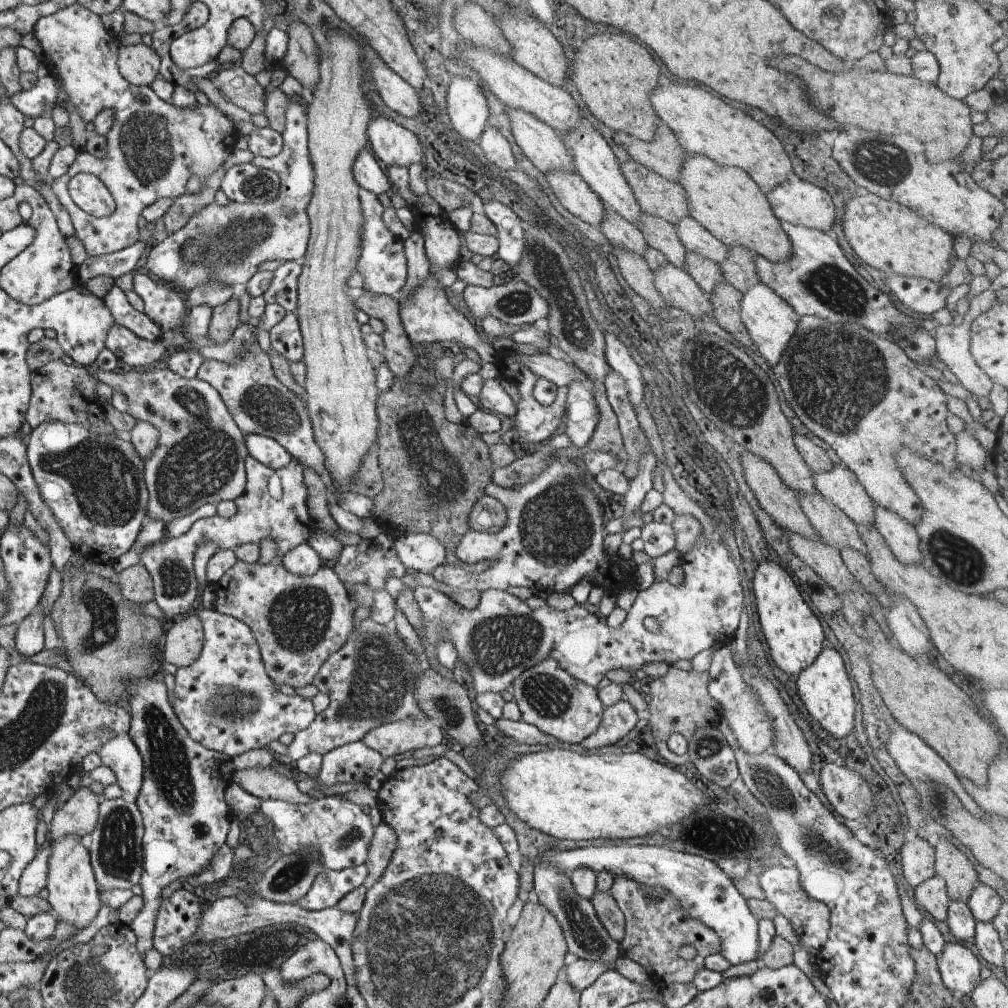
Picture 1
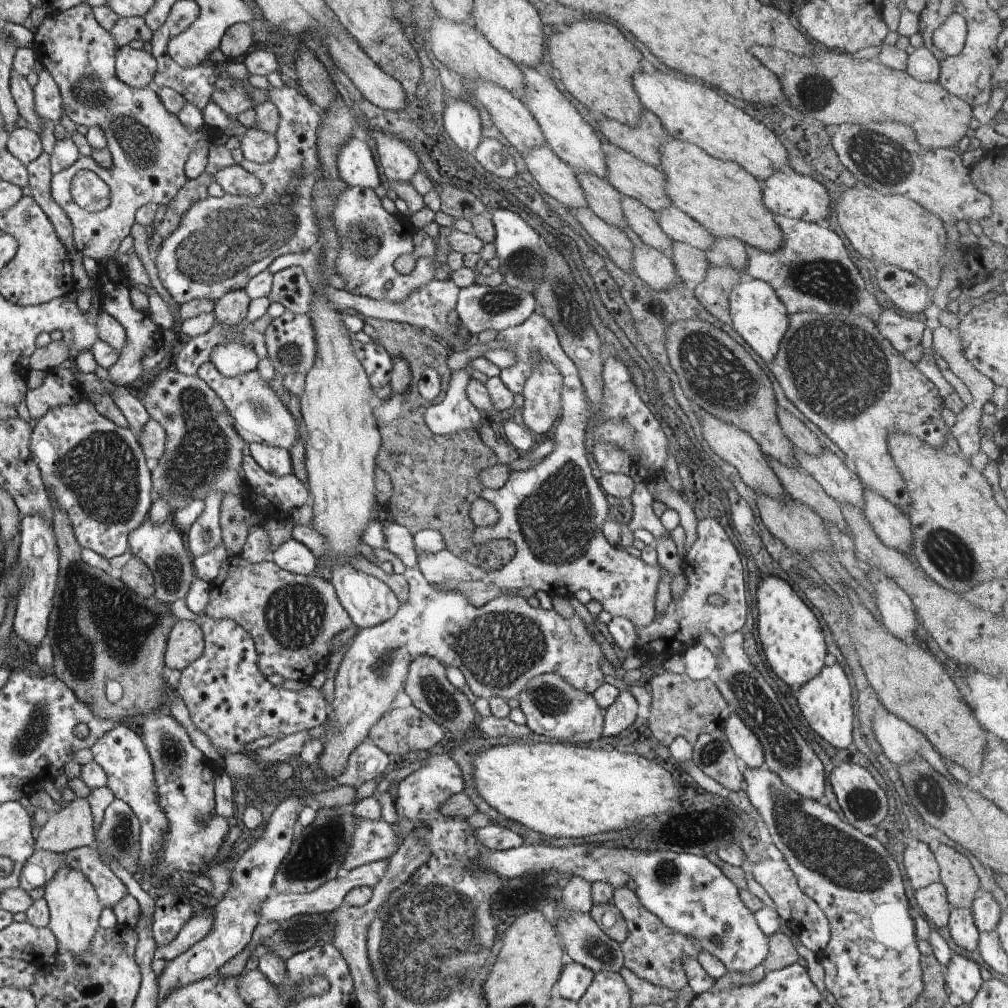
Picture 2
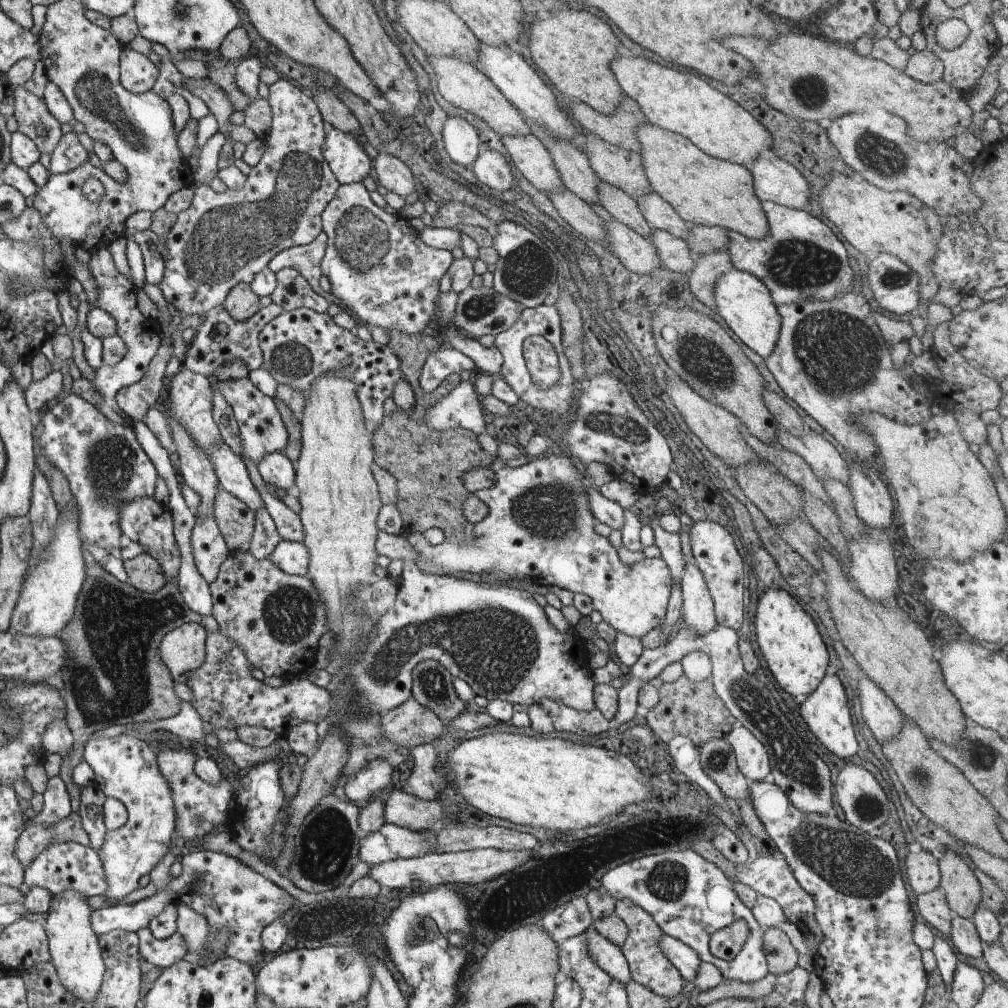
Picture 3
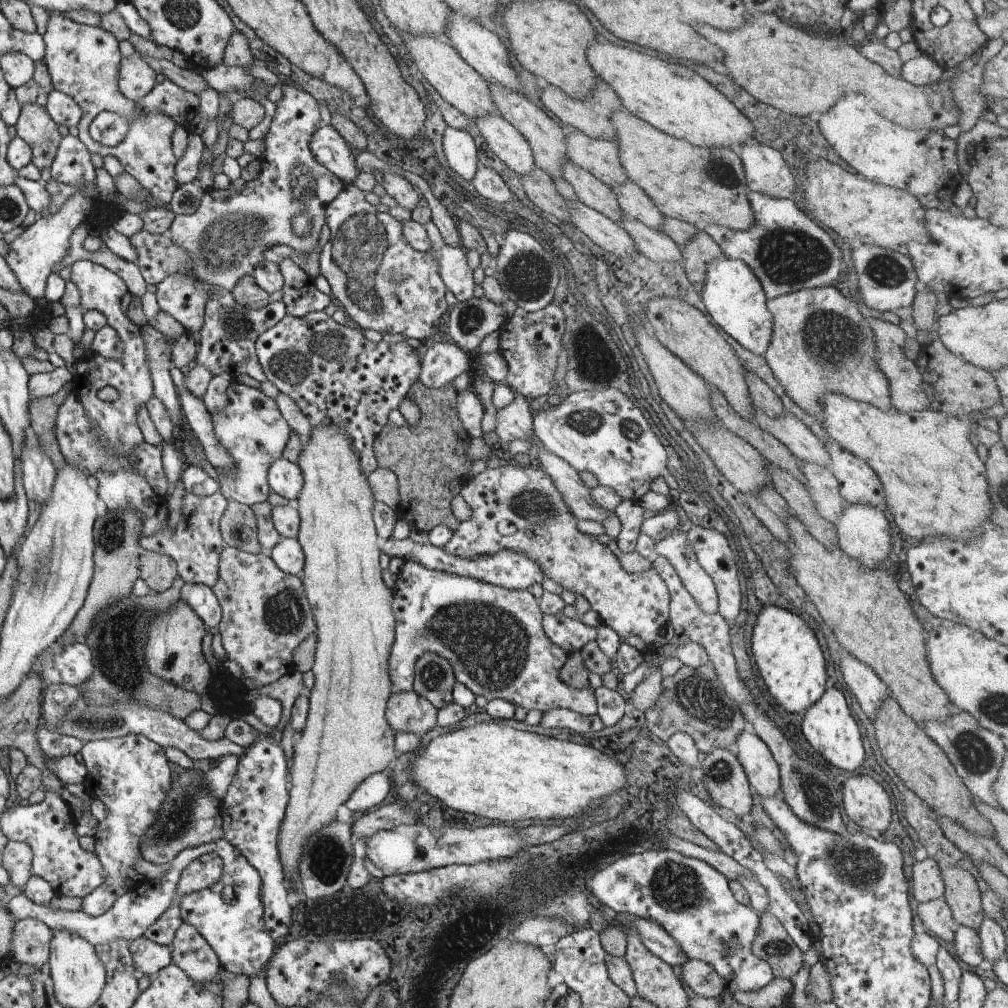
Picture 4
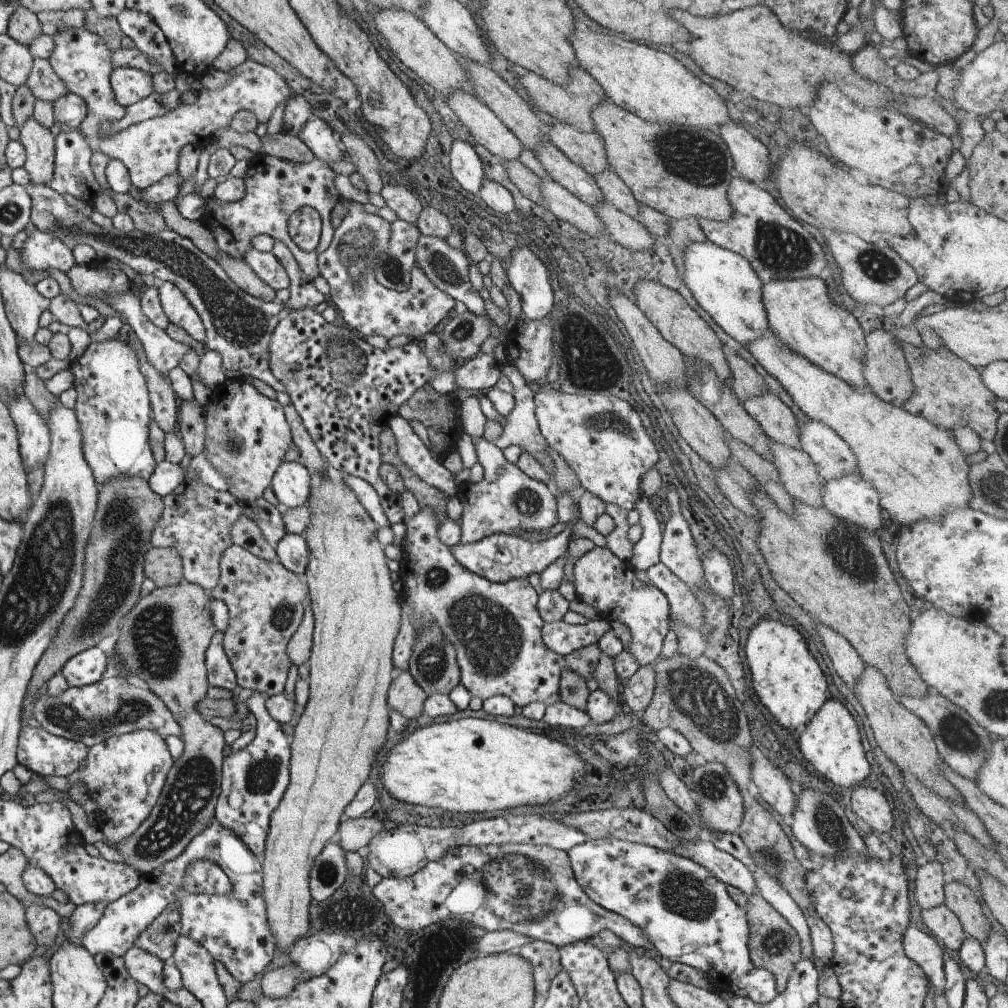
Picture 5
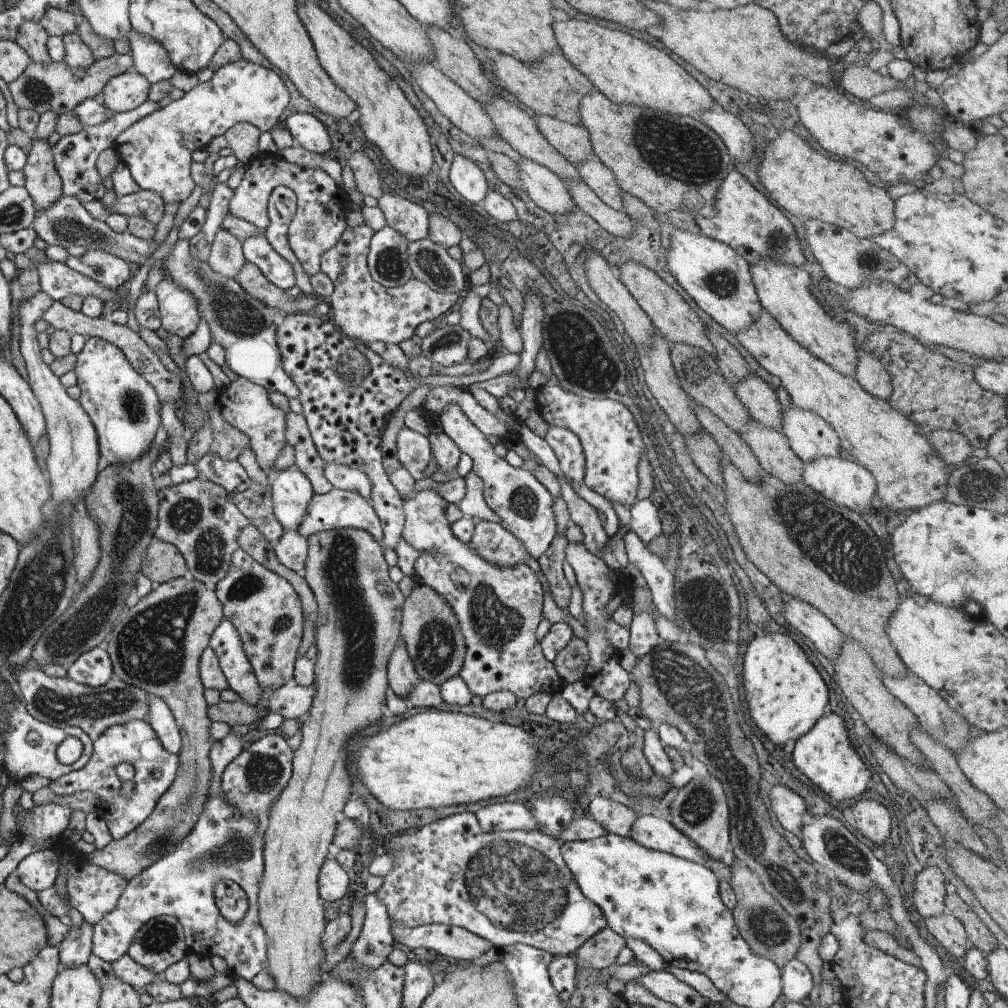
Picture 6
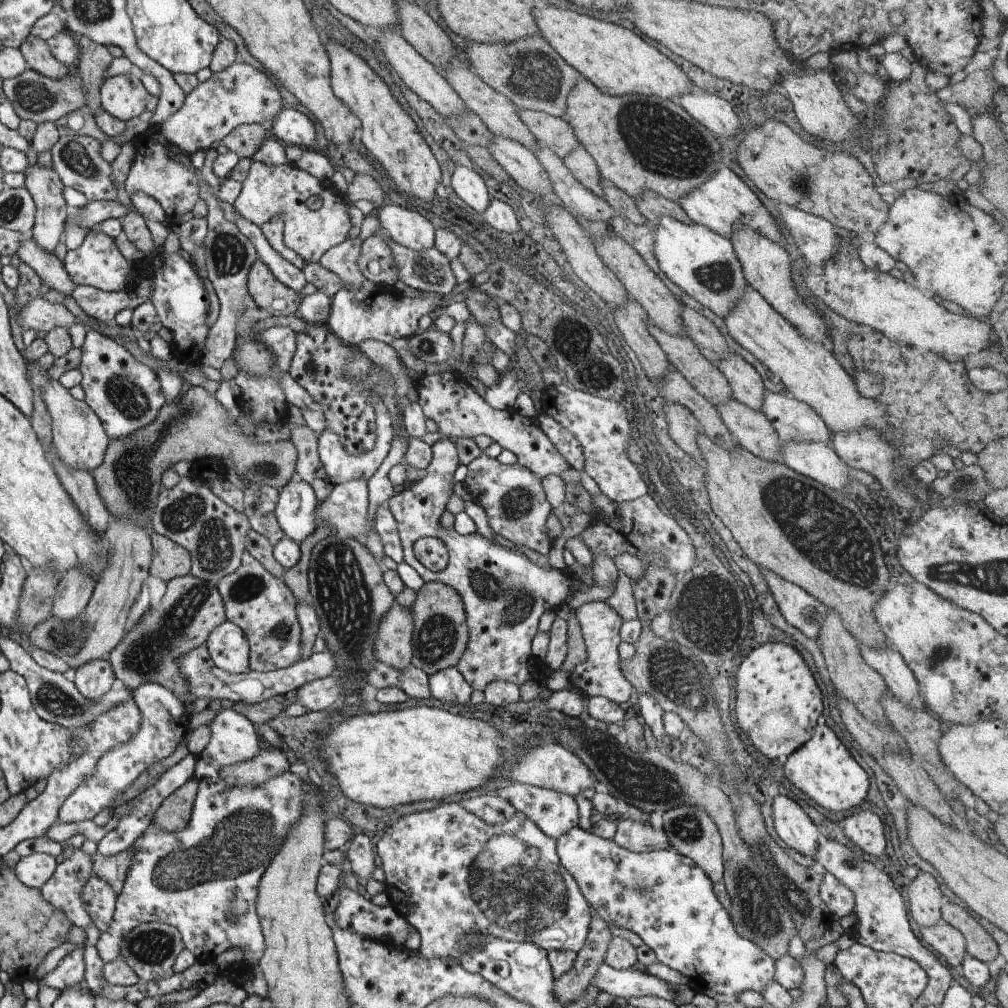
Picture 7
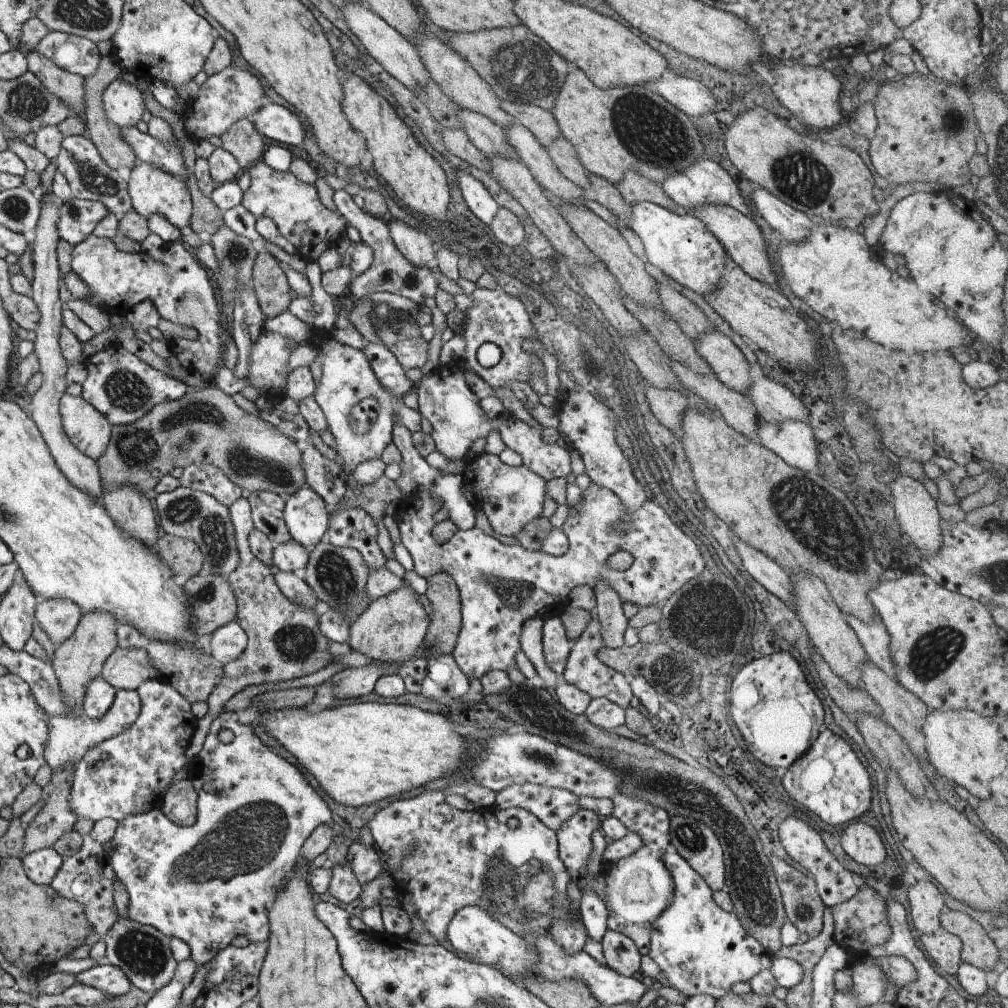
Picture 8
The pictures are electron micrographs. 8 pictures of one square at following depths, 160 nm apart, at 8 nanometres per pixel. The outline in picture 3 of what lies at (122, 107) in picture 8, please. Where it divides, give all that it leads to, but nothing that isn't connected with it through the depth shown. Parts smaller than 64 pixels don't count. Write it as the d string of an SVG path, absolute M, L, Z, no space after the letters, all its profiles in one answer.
M130 48L122 52L120 58L120 84L128 92L142 94L153 89L161 78L161 67L158 60L139 54Z

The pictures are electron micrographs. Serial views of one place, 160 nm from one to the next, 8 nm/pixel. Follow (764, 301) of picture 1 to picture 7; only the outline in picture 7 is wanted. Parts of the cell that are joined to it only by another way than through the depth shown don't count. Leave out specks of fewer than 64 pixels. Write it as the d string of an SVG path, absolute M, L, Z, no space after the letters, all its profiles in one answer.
M660 216L659 224L651 226L655 240L654 254L660 270L696 302L710 308L716 316L726 318L749 286L730 239L706 226L683 224L670 216Z

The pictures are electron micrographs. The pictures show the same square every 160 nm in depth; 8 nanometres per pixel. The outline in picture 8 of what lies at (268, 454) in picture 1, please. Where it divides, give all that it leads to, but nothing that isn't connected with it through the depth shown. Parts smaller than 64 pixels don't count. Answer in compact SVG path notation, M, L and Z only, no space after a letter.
M308 484L285 500L283 517L292 540L311 550L329 530L325 500Z

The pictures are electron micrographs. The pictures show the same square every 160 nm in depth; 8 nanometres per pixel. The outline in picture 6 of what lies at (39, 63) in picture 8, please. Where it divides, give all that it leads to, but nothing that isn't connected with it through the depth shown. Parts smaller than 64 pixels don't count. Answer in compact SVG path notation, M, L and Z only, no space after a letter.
M26 20L18 30L16 36L16 44L22 48L30 58L31 62L52 61L49 57L48 44L49 33L46 33L45 28L36 20Z

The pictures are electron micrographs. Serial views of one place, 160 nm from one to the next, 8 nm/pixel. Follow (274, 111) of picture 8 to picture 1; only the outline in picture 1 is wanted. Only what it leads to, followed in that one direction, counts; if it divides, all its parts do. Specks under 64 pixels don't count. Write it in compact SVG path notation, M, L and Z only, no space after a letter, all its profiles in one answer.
M366 149L360 151L353 172L361 188L373 192L376 196L380 196L384 192L388 194L393 192L390 179L384 174L378 160L368 153Z

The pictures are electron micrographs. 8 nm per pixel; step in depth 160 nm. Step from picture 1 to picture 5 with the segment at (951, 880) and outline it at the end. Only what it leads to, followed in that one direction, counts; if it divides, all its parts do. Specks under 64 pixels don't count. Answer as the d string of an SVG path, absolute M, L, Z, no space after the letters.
M954 881L945 884L945 906L958 916L965 936L976 938L985 944L992 934L993 927L983 912L980 901L976 900L974 892L961 882Z

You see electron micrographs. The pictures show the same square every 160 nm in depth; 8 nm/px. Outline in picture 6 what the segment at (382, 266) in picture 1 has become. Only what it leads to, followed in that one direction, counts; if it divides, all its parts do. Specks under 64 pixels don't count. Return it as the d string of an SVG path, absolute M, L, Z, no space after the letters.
M364 223L354 230L348 228L340 242L322 256L321 272L330 277L335 287L331 304L333 314L329 319L342 334L366 345L374 341L398 345L402 341L416 338L416 328L420 324L434 321L448 310L453 310L459 294L435 292L416 278L398 287L384 287L375 282L369 274L367 262L374 234L375 231Z

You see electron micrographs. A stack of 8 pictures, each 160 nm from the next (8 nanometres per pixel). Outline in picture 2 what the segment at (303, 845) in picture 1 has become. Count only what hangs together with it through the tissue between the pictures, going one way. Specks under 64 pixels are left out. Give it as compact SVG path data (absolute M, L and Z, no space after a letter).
M356 817L356 828L351 836L343 871L390 858L398 850L397 838L390 823L384 819Z

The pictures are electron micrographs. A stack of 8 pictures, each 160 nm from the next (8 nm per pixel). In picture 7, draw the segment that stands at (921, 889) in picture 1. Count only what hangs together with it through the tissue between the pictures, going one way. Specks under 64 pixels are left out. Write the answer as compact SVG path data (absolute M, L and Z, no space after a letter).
M941 920L938 924L920 929L922 940L946 962L960 969L965 959L965 939L960 930Z

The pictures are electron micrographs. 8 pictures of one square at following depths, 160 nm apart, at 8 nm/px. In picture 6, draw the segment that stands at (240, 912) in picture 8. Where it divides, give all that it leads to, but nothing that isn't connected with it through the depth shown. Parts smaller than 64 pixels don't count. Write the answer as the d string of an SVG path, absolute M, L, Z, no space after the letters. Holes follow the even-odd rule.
M231 728L230 734L222 740L214 742L213 748L210 750L210 761L213 766L213 783L210 784L210 793L202 815L198 818L198 823L194 824L193 831L174 852L170 852L168 856L164 856L162 860L154 862L145 871L140 872L134 879L128 881L126 888L122 890L122 895L118 900L117 906L113 912L110 912L93 926L93 946L92 953L104 961L112 963L119 960L128 953L130 944L136 936L136 932L149 922L164 915L174 916L185 933L185 944L191 953L206 957L220 956L224 958L229 967L231 978L244 978L244 980L252 981L254 976L261 974L266 970L267 947L268 940L266 934L260 925L258 916L258 894L260 880L264 871L264 835L265 826L260 825L254 820L248 820L244 814L240 814L240 810L236 810L228 800L226 800L226 792L222 790L222 774L234 760L243 752L242 744L244 738L240 740L238 733ZM226 879L236 882L244 892L246 892L249 903L246 916L233 925L228 922L224 914L220 913L214 897L214 886L216 882Z

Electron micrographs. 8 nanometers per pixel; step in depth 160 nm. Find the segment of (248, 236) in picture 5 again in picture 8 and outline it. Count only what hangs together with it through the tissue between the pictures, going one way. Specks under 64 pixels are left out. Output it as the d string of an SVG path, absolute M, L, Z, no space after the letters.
M258 159L247 171L251 183L243 192L241 204L258 219L271 218L304 260L318 260L325 251L336 246L336 240L346 230L346 219L338 211L329 210L320 203L314 183L300 180L289 170L278 171L263 159Z

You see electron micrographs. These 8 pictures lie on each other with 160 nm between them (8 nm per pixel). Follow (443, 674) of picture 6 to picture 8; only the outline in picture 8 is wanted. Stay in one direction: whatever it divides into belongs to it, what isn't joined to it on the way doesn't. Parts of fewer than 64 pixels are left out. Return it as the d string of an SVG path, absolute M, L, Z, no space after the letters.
M442 570L426 579L427 591L425 595L431 602L433 614L419 650L425 653L426 660L430 660L442 655L453 654L462 624L461 596L454 579Z

